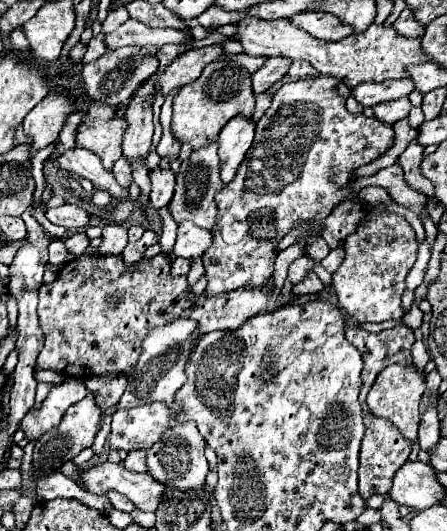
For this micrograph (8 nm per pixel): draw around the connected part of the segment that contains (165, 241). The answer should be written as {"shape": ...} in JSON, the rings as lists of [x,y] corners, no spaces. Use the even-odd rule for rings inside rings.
{"shape":[[[164,206],[162,210],[160,210],[160,218],[162,218],[162,224],[164,224],[164,232],[162,232],[162,236],[160,236],[160,248],[162,248],[162,252],[164,254],[168,254],[170,250],[172,250],[172,246],[174,246],[174,240],[176,240],[176,228],[178,228],[178,224],[176,222],[172,222],[172,218],[170,218],[170,212],[168,212],[168,206]]]}

